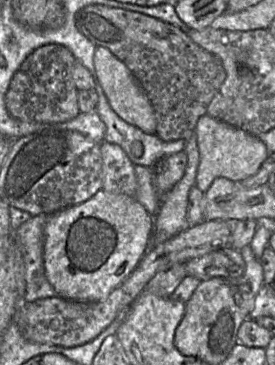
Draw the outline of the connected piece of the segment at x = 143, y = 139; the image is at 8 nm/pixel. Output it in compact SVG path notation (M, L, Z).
M98 81L95 91L98 95L95 111L106 126L104 141L120 146L134 165L151 167L164 156L184 151L186 140L165 142L121 119L110 107Z

